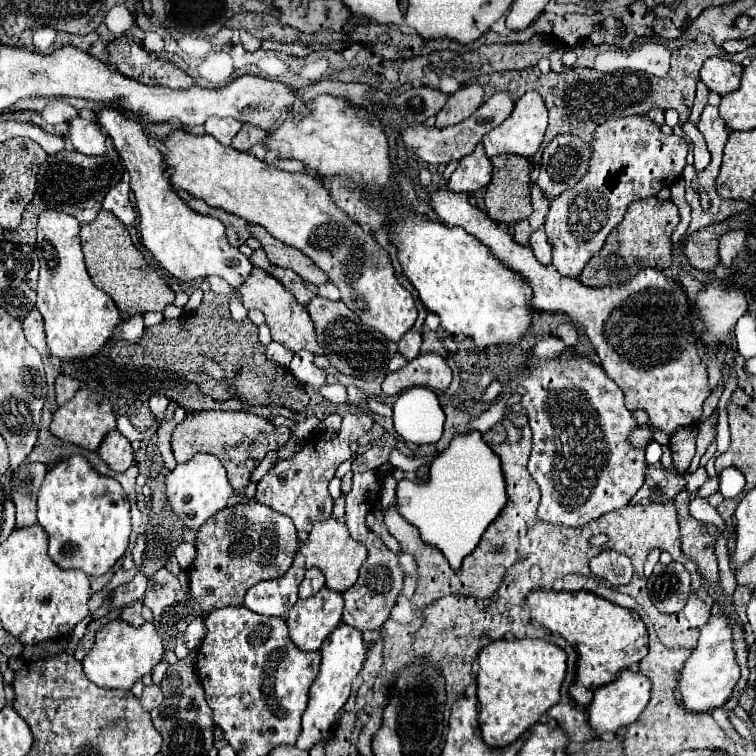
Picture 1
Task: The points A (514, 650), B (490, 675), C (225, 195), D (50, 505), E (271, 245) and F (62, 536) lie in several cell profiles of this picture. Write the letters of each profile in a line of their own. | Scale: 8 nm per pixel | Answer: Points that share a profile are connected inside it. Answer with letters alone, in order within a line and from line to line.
A B
C
D F
E

